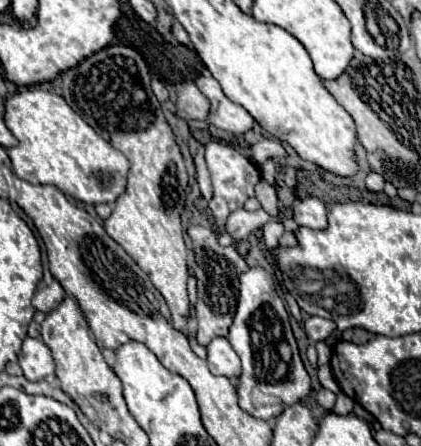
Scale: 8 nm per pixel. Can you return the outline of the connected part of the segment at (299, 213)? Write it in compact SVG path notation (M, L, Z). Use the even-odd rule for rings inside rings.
M317 197L307 199L293 199L293 219L297 225L309 227L309 229L325 229L327 217L325 217L325 203Z

